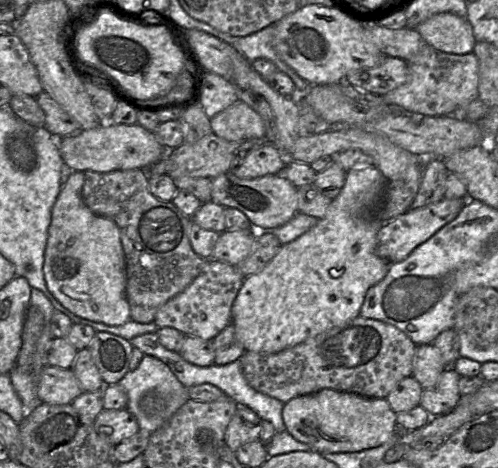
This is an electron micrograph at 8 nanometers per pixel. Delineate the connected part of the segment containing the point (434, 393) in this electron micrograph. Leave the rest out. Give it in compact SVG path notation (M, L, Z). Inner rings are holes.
M447 368L434 387L423 390L420 405L431 417L447 414L456 407L462 397L458 385L460 378L454 368Z

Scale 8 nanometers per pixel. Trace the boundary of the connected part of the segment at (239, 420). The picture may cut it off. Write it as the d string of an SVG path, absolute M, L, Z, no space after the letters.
M237 405L236 412L226 428L225 443L236 452L242 445L259 440L261 431L262 419L258 414L244 405Z

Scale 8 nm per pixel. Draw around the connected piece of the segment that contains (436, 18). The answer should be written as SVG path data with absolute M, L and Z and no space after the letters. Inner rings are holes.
M451 13L433 15L415 30L428 45L445 53L468 54L473 52L476 44L468 20Z

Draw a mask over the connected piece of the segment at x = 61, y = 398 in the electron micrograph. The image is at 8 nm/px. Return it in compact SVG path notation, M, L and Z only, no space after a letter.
M45 366L40 375L37 388L42 403L71 404L83 390L72 369Z

